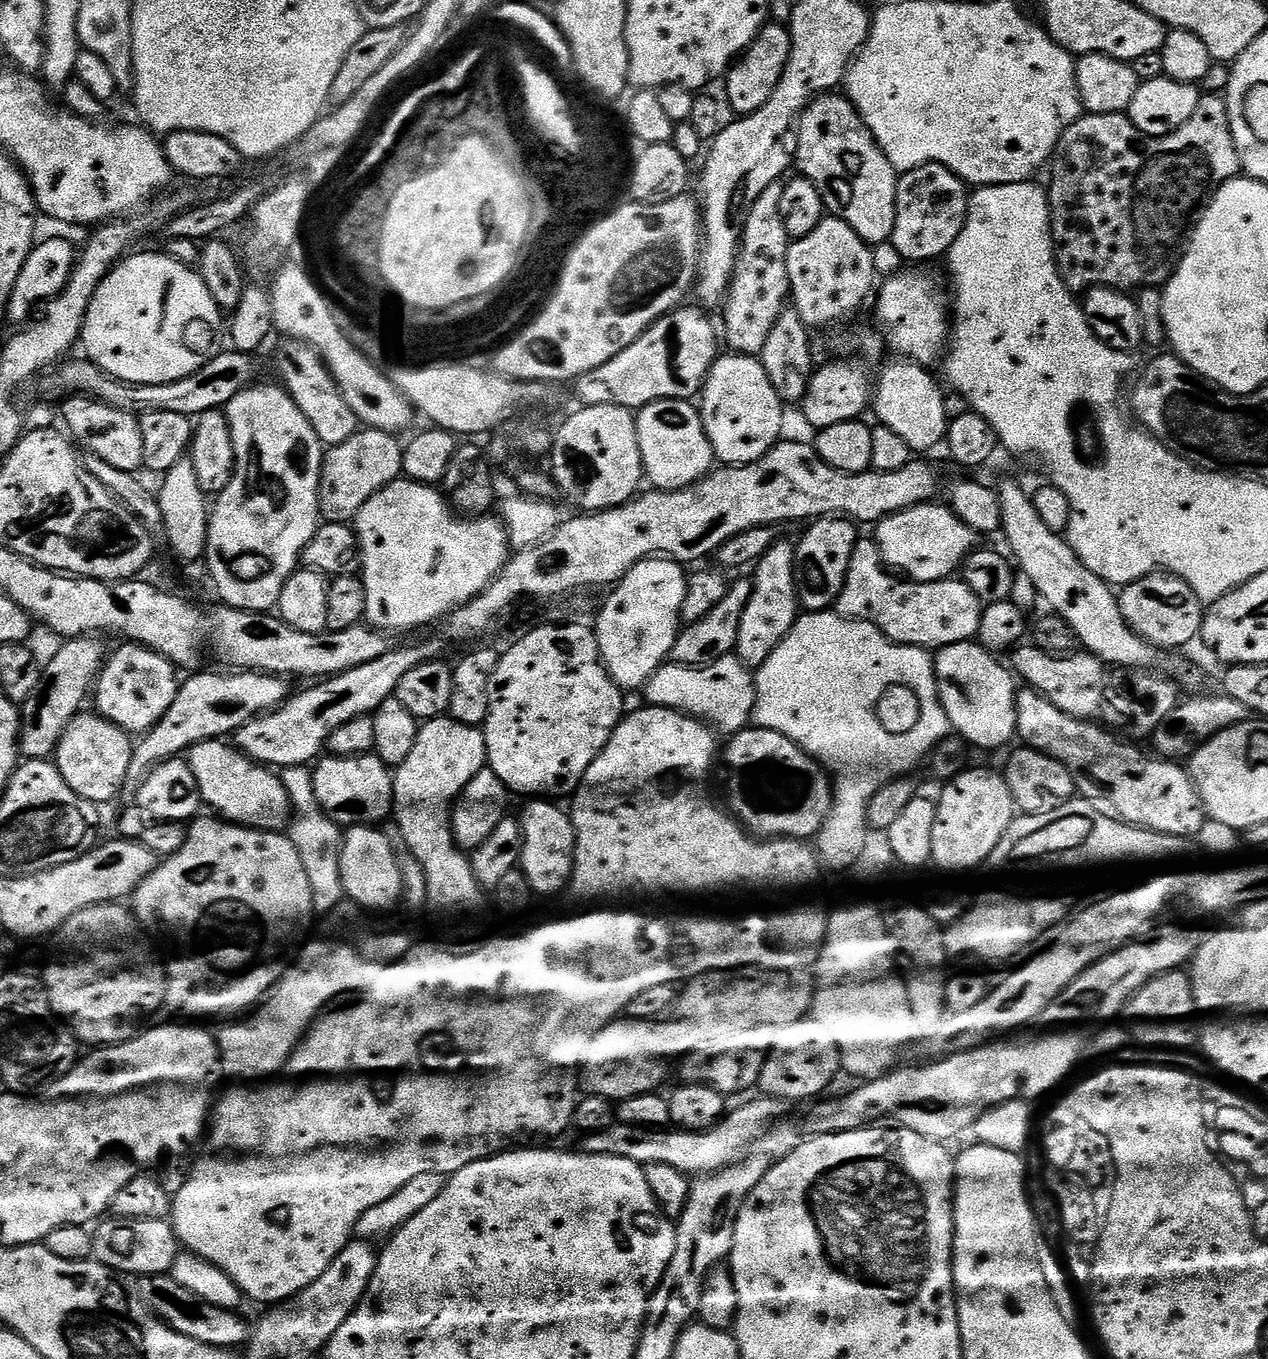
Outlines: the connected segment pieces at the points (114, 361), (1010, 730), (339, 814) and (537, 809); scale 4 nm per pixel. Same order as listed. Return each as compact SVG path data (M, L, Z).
M140 252L121 260L98 286L84 319L83 355L119 380L135 384L174 382L202 370L222 351L220 339L226 336L226 316L206 290L206 282L195 267L160 252Z
M967 640L951 644L935 653L936 685L938 698L946 710L946 718L961 741L972 743L976 748L1000 748L1016 736L1016 694L1018 680L1007 667L999 664L997 657L983 644Z
M328 754L311 769L311 774L314 794L317 795L322 810L335 824L380 826L383 825L382 822L387 816L389 819L393 815L392 781L394 776L389 765L382 763L379 756L375 754L367 756Z
M532 798L527 801L524 813L518 816L524 845L520 851L519 867L524 876L530 882L533 893L537 897L552 896L555 892L563 893L567 889L572 878L572 867L576 864L576 831L572 825L571 815L559 808L559 803L548 798Z

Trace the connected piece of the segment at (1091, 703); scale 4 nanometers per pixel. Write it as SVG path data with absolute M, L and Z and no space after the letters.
M1035 646L1024 647L1017 647L1011 653L1011 656L1013 655L1011 667L1027 687L1035 692L1041 692L1046 699L1054 702L1054 706L1058 706L1058 710L1076 716L1079 720L1096 718L1100 707L1106 704L1106 676L1104 680L1106 668L1099 658L1084 650L1067 656L1052 656Z

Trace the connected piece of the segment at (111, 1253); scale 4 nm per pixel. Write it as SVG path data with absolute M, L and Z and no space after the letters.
M104 1218L95 1225L92 1232L92 1256L98 1263L106 1265L117 1274L129 1272L133 1278L163 1276L171 1273L177 1255L176 1232L167 1219L121 1220L119 1218Z

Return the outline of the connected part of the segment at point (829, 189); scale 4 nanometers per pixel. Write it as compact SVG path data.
M825 94L823 96L817 96L807 108L800 114L798 121L798 132L800 128L800 145L794 148L794 164L800 167L799 175L805 180L814 182L814 186L818 190L818 194L822 194L824 199L825 209L835 219L846 222L850 226L850 230L854 230L854 234L858 234L858 238L862 238L870 246L877 244L889 243L892 239L892 231L894 230L894 214L896 213L896 181L898 179L898 173L893 168L892 163L886 158L886 154L876 144L876 139L870 134L870 130L866 126L866 122L858 114L858 110L851 102L848 101L847 95L844 94Z

